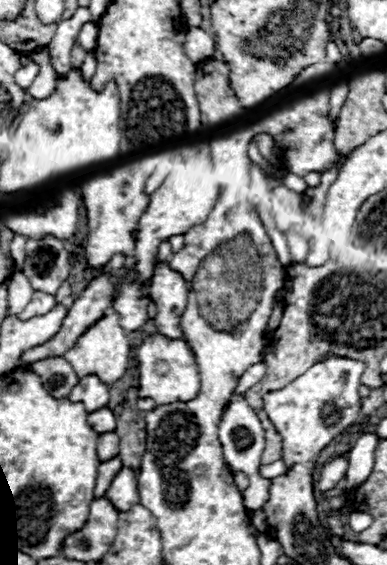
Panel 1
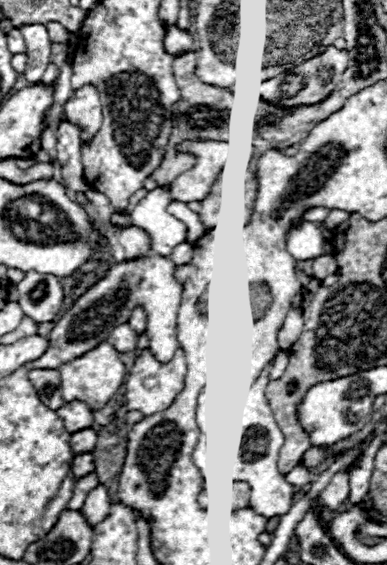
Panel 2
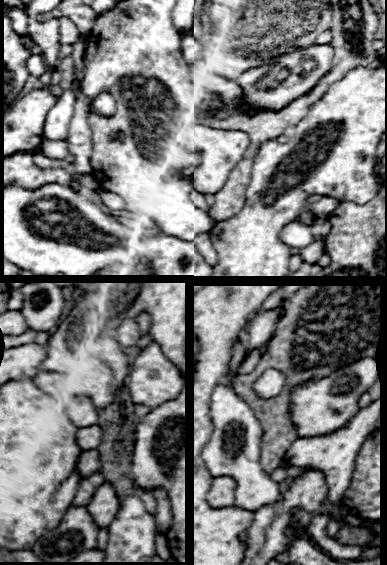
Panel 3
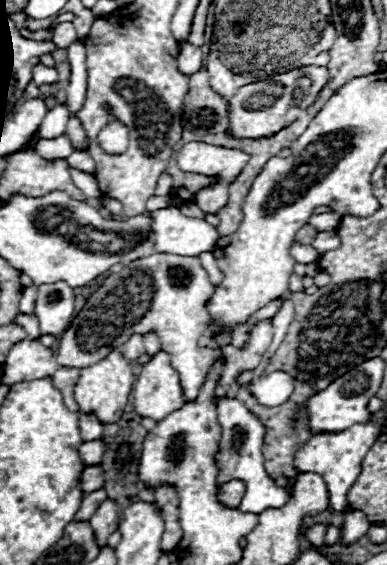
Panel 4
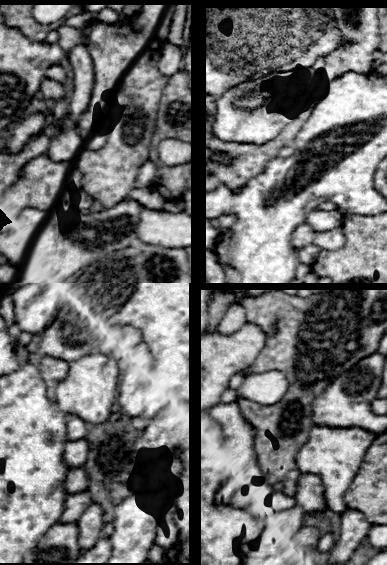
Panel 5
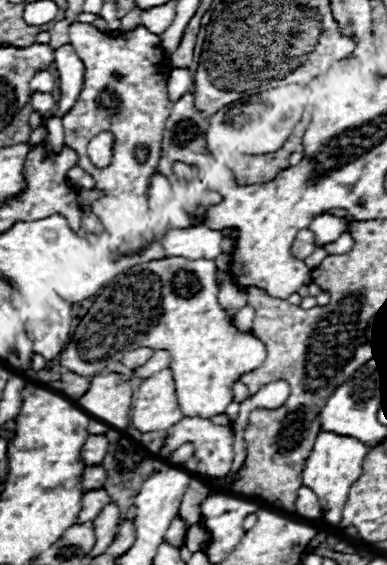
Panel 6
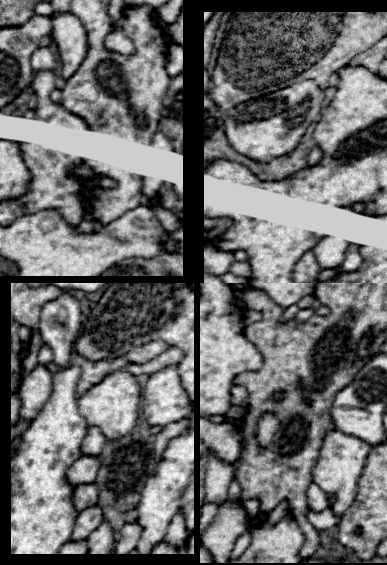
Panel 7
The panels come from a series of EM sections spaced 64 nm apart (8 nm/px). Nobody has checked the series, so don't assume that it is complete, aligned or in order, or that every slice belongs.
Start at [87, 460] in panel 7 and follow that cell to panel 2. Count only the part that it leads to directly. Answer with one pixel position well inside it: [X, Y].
[84, 441]

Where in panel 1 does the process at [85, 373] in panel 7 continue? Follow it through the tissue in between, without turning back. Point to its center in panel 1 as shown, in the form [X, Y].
[60, 377]

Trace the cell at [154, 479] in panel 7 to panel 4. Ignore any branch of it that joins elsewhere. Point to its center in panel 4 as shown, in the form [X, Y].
[142, 528]

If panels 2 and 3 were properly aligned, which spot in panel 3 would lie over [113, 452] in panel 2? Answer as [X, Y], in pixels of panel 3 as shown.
[122, 443]

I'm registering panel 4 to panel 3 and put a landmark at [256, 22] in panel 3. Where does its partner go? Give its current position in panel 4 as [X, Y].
[256, 36]

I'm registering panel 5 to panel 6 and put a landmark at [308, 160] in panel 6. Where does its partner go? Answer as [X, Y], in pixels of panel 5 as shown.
[303, 155]

